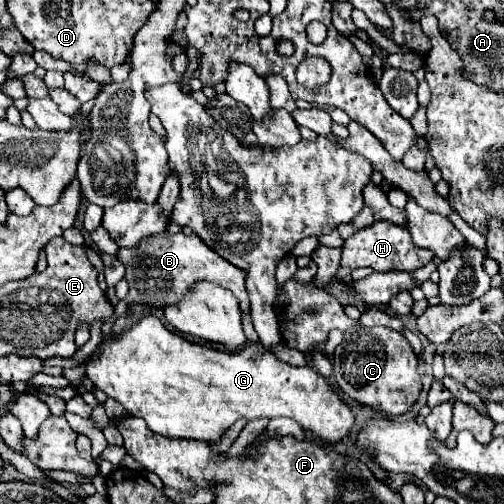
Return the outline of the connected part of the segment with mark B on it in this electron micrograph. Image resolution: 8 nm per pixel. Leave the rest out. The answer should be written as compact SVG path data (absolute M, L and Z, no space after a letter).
M156 234L150 238L144 238L138 246L126 250L120 248L118 258L126 266L126 280L130 284L130 292L126 296L128 304L144 304L148 308L164 308L170 304L180 302L194 284L206 280L214 282L226 290L230 290L238 302L242 314L250 314L250 300L246 292L246 272L222 256L218 256L214 250L210 250L196 234Z

